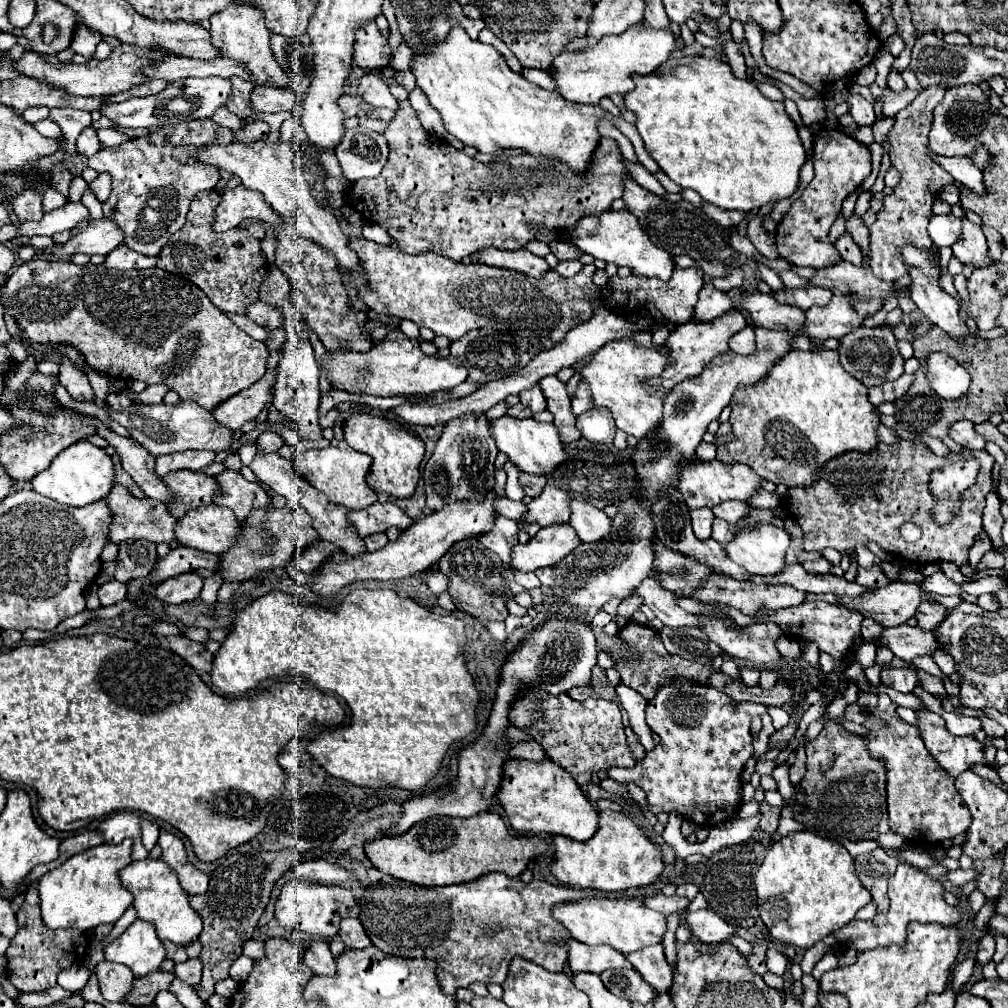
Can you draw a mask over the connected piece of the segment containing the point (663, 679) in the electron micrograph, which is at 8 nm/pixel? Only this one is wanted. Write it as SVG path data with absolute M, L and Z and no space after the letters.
M628 622L626 628L620 630L620 634L630 640L632 644L636 644L636 648L640 648L642 652L642 658L636 660L636 662L624 662L624 664L614 664L614 668L620 672L622 676L622 684L630 686L632 690L636 690L640 696L644 696L646 700L652 700L656 696L656 692L662 688L662 686L668 686L672 684L676 678L684 678L684 680L692 680L692 684L702 684L708 680L710 676L710 666L708 664L700 664L700 662L688 662L688 660L682 660L678 656L672 656L656 630L648 628L648 626L640 626L636 622Z

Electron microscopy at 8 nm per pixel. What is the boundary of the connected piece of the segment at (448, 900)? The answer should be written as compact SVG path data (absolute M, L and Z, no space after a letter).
M488 872L466 884L450 886L418 886L412 882L402 882L392 876L384 876L380 882L370 884L360 898L360 922L368 932L368 938L386 954L404 958L432 958L438 962L436 978L442 994L454 996L458 988L470 982L496 982L502 984L508 976L508 966L514 956L532 960L544 966L548 972L562 972L568 962L568 948L560 946L560 938L568 940L568 930L552 920L552 908L558 902L568 902L576 898L590 896L590 890L570 890L564 886L554 886L544 880L532 880L524 884L522 880L508 878L500 872Z

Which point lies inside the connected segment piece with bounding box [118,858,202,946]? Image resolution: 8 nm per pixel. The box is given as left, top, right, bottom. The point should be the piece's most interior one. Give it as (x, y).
(158, 898)

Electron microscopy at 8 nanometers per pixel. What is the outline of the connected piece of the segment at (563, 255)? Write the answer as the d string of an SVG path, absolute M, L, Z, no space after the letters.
M554 240L554 242L550 242L550 248L552 248L552 254L558 260L576 260L580 256L580 250L574 244L570 244L570 242Z

